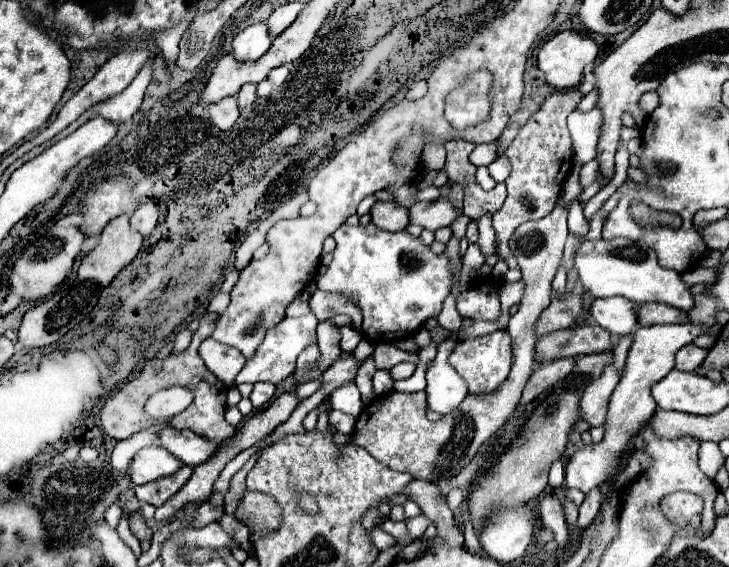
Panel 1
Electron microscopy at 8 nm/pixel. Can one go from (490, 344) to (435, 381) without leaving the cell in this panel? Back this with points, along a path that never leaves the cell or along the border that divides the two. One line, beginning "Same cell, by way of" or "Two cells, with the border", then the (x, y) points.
Two cells, with the border (458, 340), (452, 353), (448, 356), (448, 362), (466, 381), (469, 393)

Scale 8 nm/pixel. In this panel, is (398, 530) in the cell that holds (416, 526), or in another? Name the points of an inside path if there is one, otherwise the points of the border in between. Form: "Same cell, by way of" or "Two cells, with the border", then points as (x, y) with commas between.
Two cells, with the border (405, 522), (408, 528), (408, 534), (410, 534), (410, 536), (414, 539)

